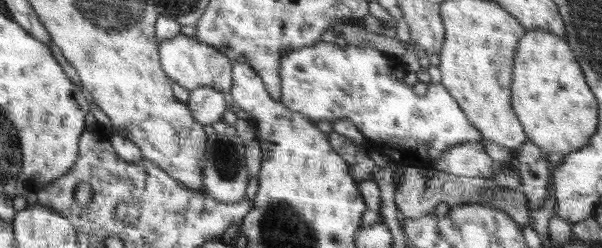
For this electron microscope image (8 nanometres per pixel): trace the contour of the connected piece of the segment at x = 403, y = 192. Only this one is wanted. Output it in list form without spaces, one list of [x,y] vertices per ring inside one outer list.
[[[404,166],[402,182],[398,184],[394,201],[398,211],[401,211],[406,218],[424,216],[428,212],[432,212],[439,203],[455,206],[456,204],[480,202],[506,212],[522,228],[532,227],[527,197],[520,189],[500,189],[488,178],[462,177],[444,172],[437,172],[434,176],[426,178],[424,169],[418,166]]]

